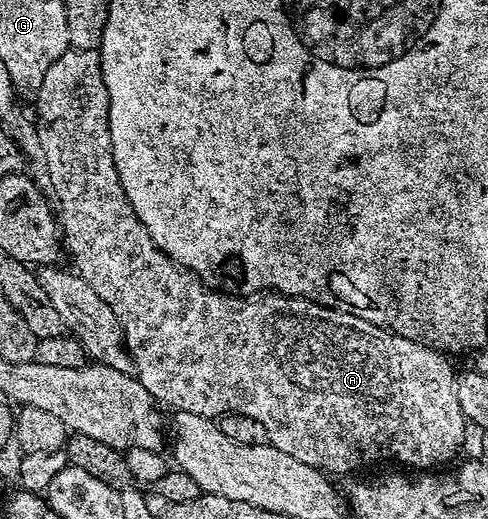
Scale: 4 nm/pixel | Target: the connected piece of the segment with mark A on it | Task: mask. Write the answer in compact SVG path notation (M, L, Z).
M72 49L66 52L62 58L58 59L53 65L53 69L49 69L49 73L45 75L45 81L41 89L37 93L37 100L39 99L39 119L37 115L37 126L39 129L39 140L41 141L41 149L45 149L45 165L49 173L49 181L51 182L51 191L55 199L59 202L59 215L57 211L57 223L61 228L61 243L67 251L71 254L71 259L75 262L74 270L81 276L81 278L91 286L93 293L97 293L97 297L101 297L101 301L105 301L105 305L109 305L109 309L113 309L113 313L117 313L117 321L121 325L123 335L126 336L128 344L131 349L131 357L133 360L133 371L139 379L141 385L148 390L148 393L158 401L160 404L168 403L169 406L175 407L176 412L184 411L185 413L193 413L197 417L205 417L206 419L218 420L224 415L244 415L245 417L253 417L253 421L261 421L261 425L265 425L265 429L269 433L269 444L278 449L281 453L285 453L289 457L297 457L297 461L301 461L305 465L309 465L313 469L324 473L335 475L351 475L354 471L363 471L366 467L375 467L378 463L396 463L399 467L412 467L415 471L423 471L419 473L431 473L434 467L443 467L459 450L463 447L463 442L467 439L467 430L469 424L467 418L463 416L461 409L461 401L457 401L457 389L455 384L457 382L457 371L454 371L449 364L446 363L446 358L440 357L438 354L432 353L427 349L420 349L418 346L412 345L398 337L392 337L387 333L380 333L375 329L364 329L362 326L356 325L354 322L342 323L339 319L330 319L327 313L319 313L323 315L279 315L283 311L284 298L275 293L270 296L271 300L268 303L246 303L243 299L238 299L235 295L222 295L224 292L219 289L208 289L200 280L196 279L194 275L180 269L173 260L167 258L165 252L157 249L157 245L153 241L153 237L149 237L149 233L145 229L145 225L141 225L141 221L137 217L137 213L133 213L133 205L129 205L129 201L125 197L125 193L121 189L121 177L117 177L117 169L115 162L111 156L111 142L109 141L109 93L105 89L105 81L101 73L101 65L99 64L99 52L95 49Z

